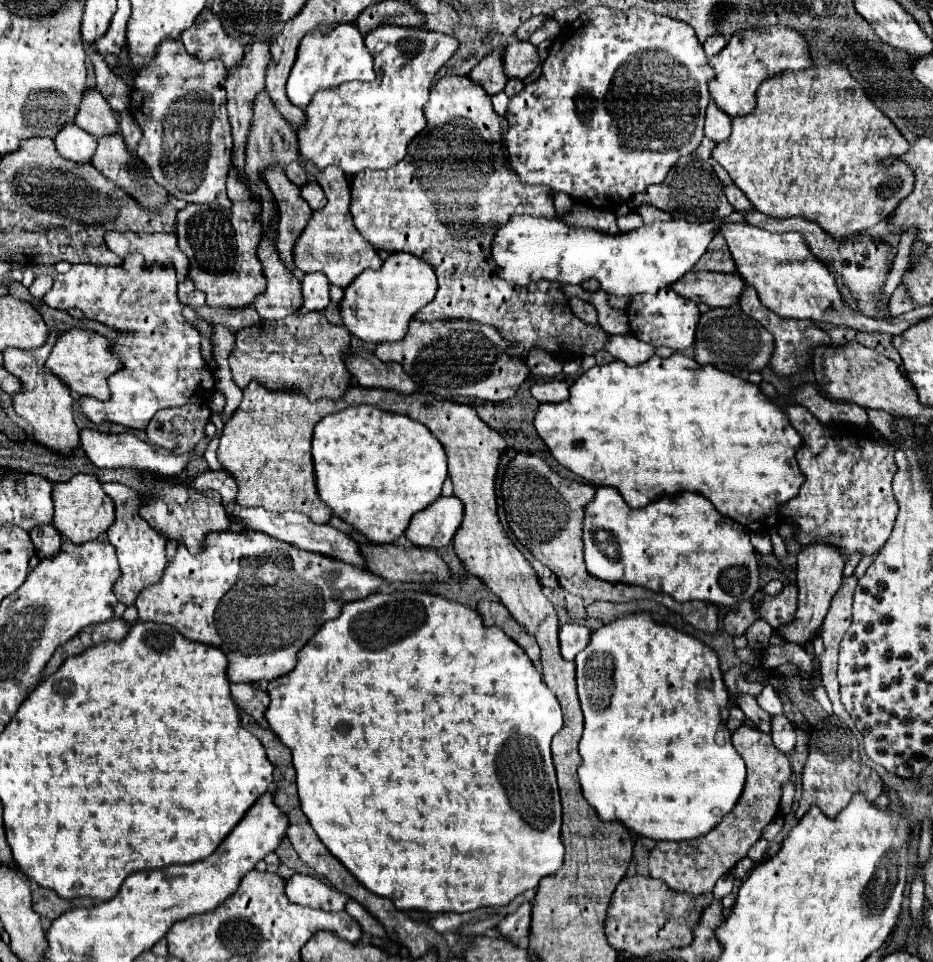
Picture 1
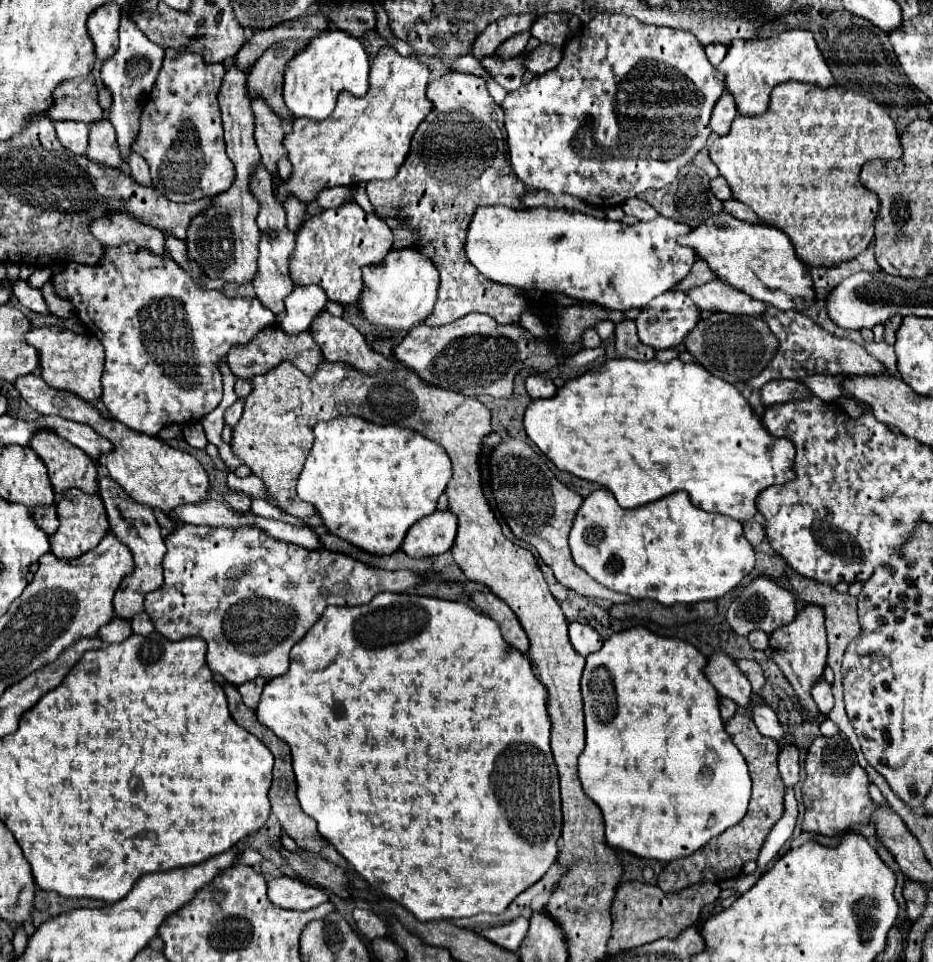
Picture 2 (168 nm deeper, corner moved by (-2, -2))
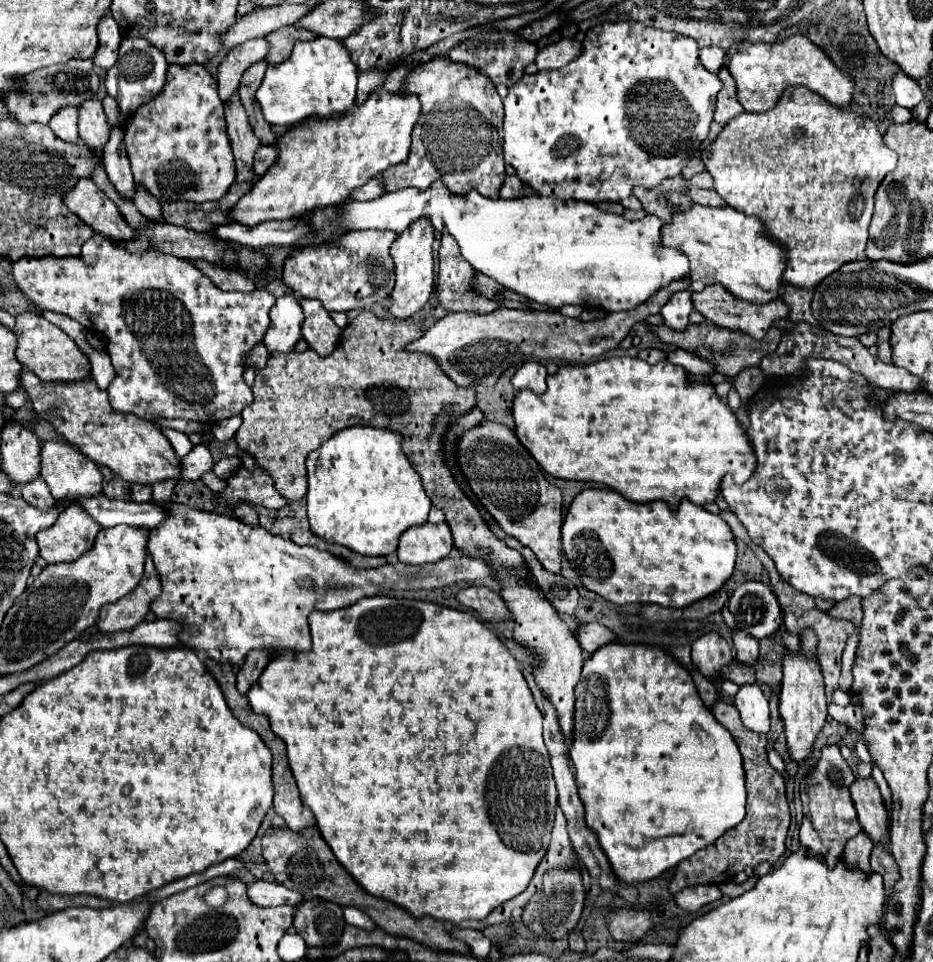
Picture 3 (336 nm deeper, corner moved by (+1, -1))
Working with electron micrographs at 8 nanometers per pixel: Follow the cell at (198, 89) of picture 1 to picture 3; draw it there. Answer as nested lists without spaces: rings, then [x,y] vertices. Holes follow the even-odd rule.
[[[170,65],[164,89],[146,105],[142,105],[132,121],[126,123],[126,151],[132,165],[134,181],[144,185],[160,201],[218,201],[236,179],[234,157],[226,135],[224,105],[216,91],[216,79],[204,65]]]

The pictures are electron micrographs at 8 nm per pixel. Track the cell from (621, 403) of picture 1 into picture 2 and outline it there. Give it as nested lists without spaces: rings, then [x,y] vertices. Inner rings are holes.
[[[613,358],[597,370],[589,370],[557,390],[553,398],[533,400],[525,408],[523,426],[537,448],[559,468],[577,478],[597,482],[611,490],[623,508],[655,502],[671,492],[685,490],[691,502],[705,510],[749,520],[757,514],[755,498],[767,486],[781,486],[795,478],[795,448],[787,438],[773,438],[751,412],[749,402],[735,386],[715,378],[699,364],[637,362]]]

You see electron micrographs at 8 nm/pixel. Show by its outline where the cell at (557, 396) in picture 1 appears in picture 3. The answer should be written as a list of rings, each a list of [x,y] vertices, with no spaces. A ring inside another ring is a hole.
[[[528,361],[524,363],[516,375],[512,377],[512,385],[514,389],[530,389],[536,395],[546,391],[546,367],[536,363],[536,361]]]

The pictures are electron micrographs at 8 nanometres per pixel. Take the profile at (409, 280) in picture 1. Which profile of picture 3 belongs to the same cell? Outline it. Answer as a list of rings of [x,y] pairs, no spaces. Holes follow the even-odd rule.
[[[418,219],[412,223],[404,233],[396,237],[392,243],[390,255],[394,261],[394,273],[396,273],[396,285],[390,293],[390,305],[388,313],[394,319],[410,319],[414,313],[418,313],[426,301],[430,299],[434,291],[434,255],[432,255],[432,243],[434,233],[428,219]]]

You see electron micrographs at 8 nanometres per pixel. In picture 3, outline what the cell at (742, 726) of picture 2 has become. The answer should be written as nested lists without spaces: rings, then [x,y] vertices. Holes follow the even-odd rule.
[[[718,701],[712,707],[714,717],[718,719],[720,725],[724,725],[736,745],[740,747],[740,753],[744,757],[744,771],[746,771],[746,791],[748,791],[748,805],[746,805],[746,817],[740,825],[732,827],[728,833],[718,837],[712,845],[704,847],[702,851],[696,851],[692,857],[682,861],[676,867],[676,873],[672,881],[668,883],[670,893],[678,893],[686,887],[696,887],[696,885],[706,885],[706,883],[722,883],[726,873],[738,873],[744,867],[756,867],[760,861],[770,861],[774,863],[782,853],[784,853],[784,841],[790,825],[790,811],[788,811],[788,801],[786,801],[786,787],[784,779],[776,769],[766,759],[766,745],[768,737],[764,733],[754,733],[746,729],[740,721],[738,711],[734,705],[726,701]]]

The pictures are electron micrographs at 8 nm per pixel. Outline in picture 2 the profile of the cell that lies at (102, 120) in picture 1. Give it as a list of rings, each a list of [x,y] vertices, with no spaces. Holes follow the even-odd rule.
[[[93,74],[63,80],[53,90],[53,106],[47,110],[47,116],[51,120],[77,120],[85,124],[103,116]]]

